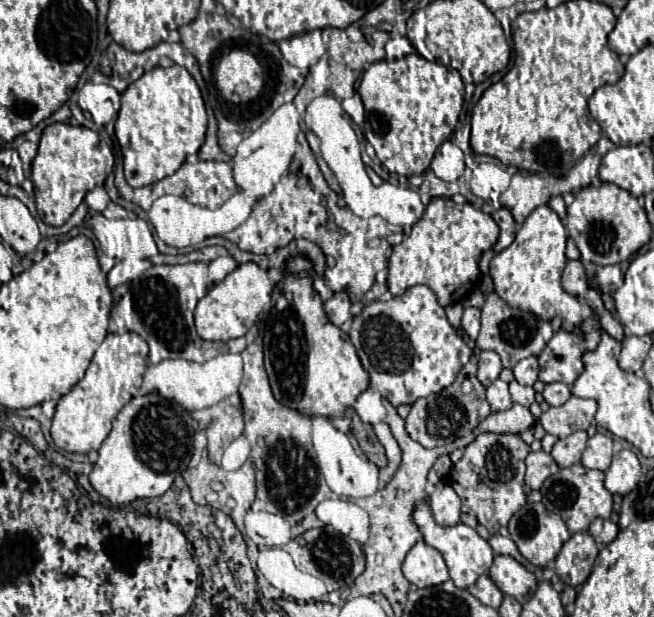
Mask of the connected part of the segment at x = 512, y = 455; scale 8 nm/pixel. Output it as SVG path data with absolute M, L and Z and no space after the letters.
M480 434L452 466L450 484L462 498L462 512L474 514L490 534L498 534L498 528L506 526L514 512L526 504L524 458L528 452L530 446L518 434Z

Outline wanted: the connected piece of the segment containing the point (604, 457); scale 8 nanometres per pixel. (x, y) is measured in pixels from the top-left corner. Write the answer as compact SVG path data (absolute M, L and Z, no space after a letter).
M594 434L588 440L588 446L582 456L582 464L586 468L606 470L612 460L612 438L606 434Z

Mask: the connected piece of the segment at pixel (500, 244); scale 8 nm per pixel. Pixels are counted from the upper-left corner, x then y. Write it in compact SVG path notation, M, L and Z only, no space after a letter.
M500 208L492 214L494 222L498 224L500 228L500 236L498 236L498 242L494 244L494 252L500 252L504 248L508 248L512 242L514 242L514 234L516 234L516 222L512 218L512 214L506 210L506 208Z

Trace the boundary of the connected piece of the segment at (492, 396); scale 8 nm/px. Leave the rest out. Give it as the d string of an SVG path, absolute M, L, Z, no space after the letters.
M500 378L488 386L488 402L494 412L498 410L508 410L512 406L510 394L508 394L508 384L502 382Z

